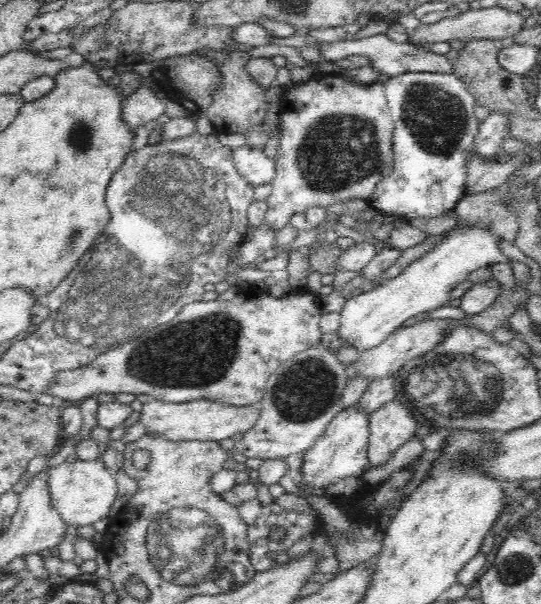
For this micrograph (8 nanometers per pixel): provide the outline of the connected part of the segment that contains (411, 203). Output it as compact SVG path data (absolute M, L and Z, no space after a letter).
M408 72L390 79L384 84L390 115L394 121L392 134L393 171L384 176L373 188L372 195L366 200L372 209L401 221L419 219L425 221L452 211L465 197L467 160L475 154L474 138L478 136L480 124L474 114L476 100L464 87L464 82L453 73Z

